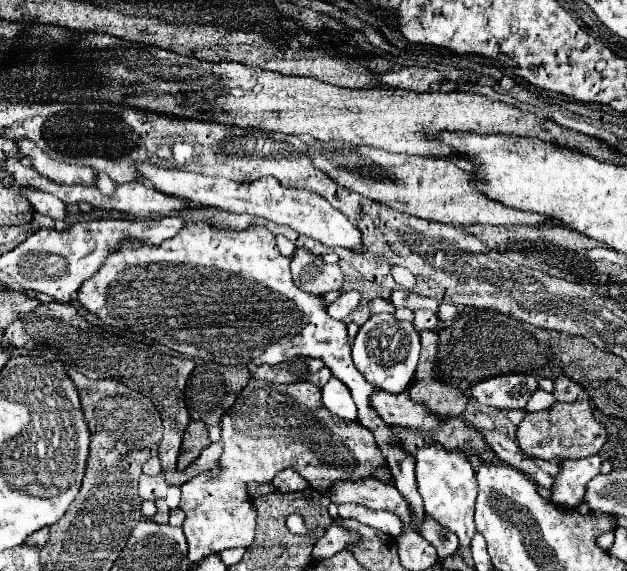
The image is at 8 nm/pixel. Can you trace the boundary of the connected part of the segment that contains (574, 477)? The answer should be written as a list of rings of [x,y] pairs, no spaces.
[[[598,455],[584,459],[562,459],[560,473],[550,487],[550,501],[564,509],[574,509],[584,497],[586,483],[600,473],[602,459]]]

